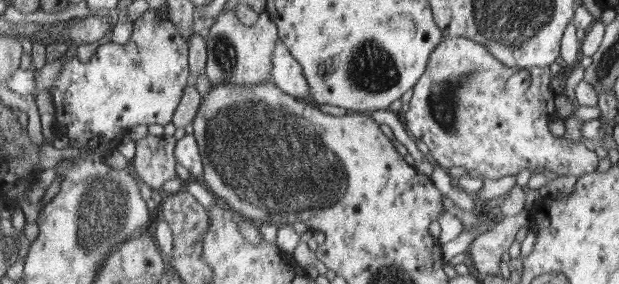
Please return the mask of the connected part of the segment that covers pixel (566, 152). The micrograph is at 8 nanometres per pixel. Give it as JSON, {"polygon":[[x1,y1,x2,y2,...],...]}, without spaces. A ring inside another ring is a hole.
{"polygon":[[444,37,436,47,428,62,427,71,413,87,413,98,407,112,400,117,407,130,417,140,427,144,433,159,443,168,459,166,465,170,477,170,485,179,501,179,510,175,517,175,523,168,530,170,543,168,559,176,573,175,583,177,594,173,599,164,595,151,587,149,582,142,573,142,565,137,558,137,549,132,549,118,555,112,553,106,553,92,549,88,549,67,535,68,537,70,537,100,503,100,503,86,511,78,512,68,505,66,503,78,503,64,488,50,487,47,472,39,463,37]]}

